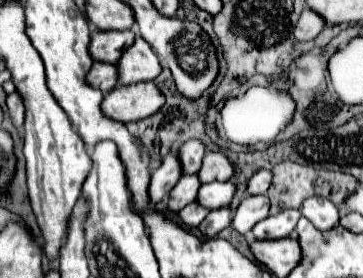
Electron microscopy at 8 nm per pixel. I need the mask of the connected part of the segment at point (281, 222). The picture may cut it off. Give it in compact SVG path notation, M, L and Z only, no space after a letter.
M283 210L277 216L269 216L261 220L257 226L253 226L253 238L257 240L287 238L295 230L299 218L301 218L299 210Z

